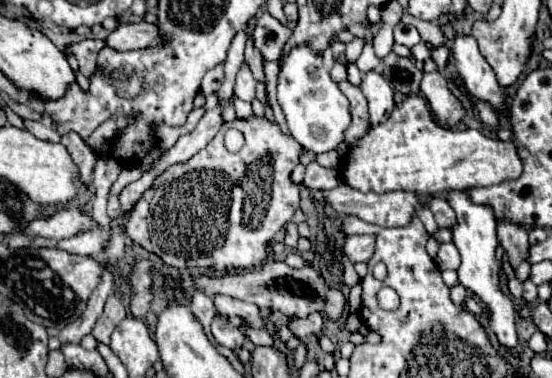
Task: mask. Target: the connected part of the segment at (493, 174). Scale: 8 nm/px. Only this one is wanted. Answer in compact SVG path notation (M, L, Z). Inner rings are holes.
M413 94L393 110L385 124L369 130L361 142L349 150L341 176L343 182L361 192L417 190L417 194L441 194L469 186L491 186L521 174L521 158L511 142L483 136L479 130L449 130L439 126L429 114L427 102Z

